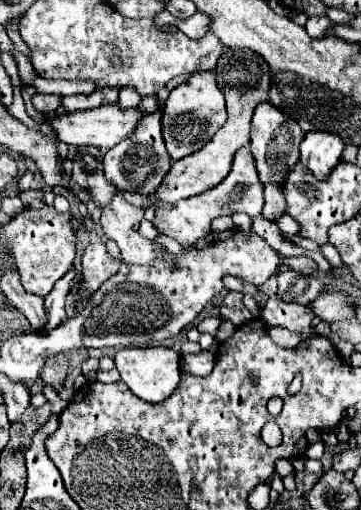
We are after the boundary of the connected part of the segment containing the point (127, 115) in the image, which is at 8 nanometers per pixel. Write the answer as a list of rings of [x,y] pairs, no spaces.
[[[102,105],[98,109],[56,115],[48,123],[52,127],[52,133],[54,133],[56,141],[76,145],[76,147],[94,145],[98,149],[110,149],[110,147],[118,145],[122,139],[126,139],[136,129],[136,123],[140,123],[140,119],[142,119],[142,113],[138,109],[122,111],[118,105]]]

